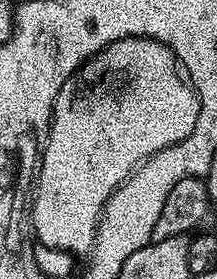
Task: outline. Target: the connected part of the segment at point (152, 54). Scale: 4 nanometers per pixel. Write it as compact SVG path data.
M129 38L109 42L103 50L93 54L88 61L77 68L76 73L70 76L68 86L60 94L59 105L56 115L53 118L53 126L50 128L47 149L44 152L44 159L39 163L39 181L36 183L34 197L30 207L30 230L35 241L46 248L61 250L75 256L91 255L92 248L96 244L96 223L100 221L100 213L104 211L104 205L110 200L110 196L126 181L128 175L140 165L141 162L157 154L159 150L170 148L182 140L192 136L194 124L198 124L198 112L200 111L200 95L189 82L187 73L180 64L176 53L169 48L165 42L159 42L153 38Z

